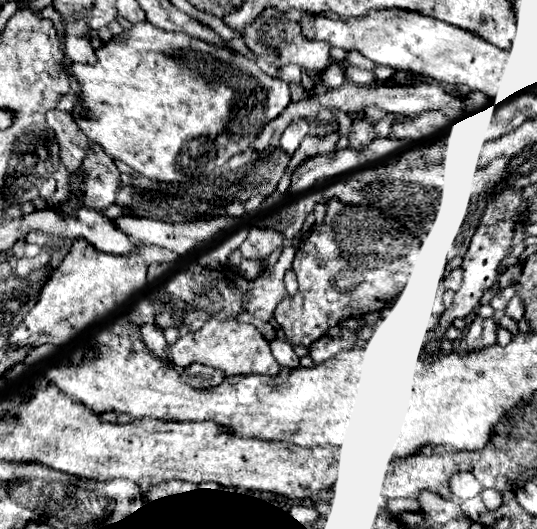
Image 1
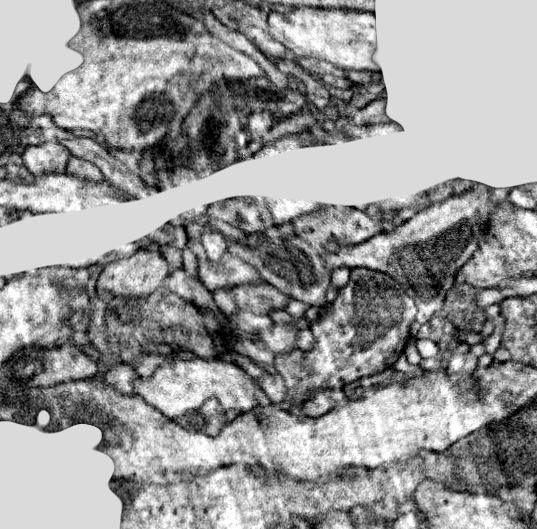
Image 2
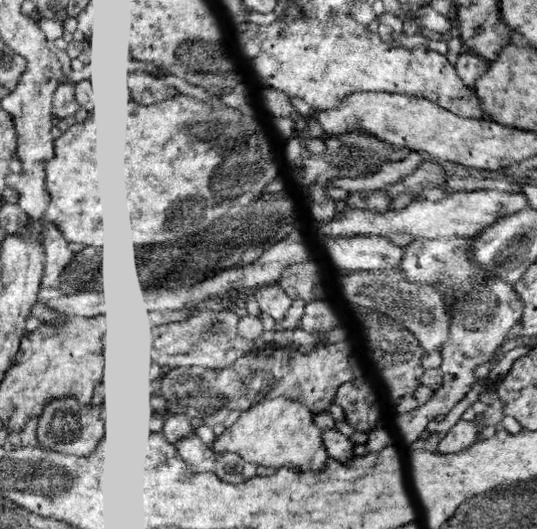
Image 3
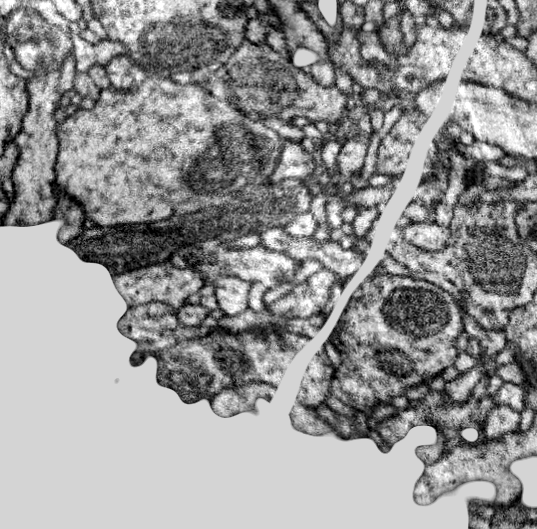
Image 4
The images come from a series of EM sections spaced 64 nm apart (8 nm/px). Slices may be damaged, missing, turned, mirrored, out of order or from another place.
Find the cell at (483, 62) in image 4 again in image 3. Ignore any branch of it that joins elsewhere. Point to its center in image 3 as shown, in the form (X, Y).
(320, 58)

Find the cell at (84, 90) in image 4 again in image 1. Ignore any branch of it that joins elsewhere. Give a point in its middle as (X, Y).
(104, 12)

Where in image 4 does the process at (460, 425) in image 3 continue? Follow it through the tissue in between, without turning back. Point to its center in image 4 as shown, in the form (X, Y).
(503, 418)

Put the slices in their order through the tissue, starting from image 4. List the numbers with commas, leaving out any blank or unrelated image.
4, 3, 1, 2

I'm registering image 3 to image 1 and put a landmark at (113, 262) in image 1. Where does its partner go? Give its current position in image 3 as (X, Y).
(65, 341)

